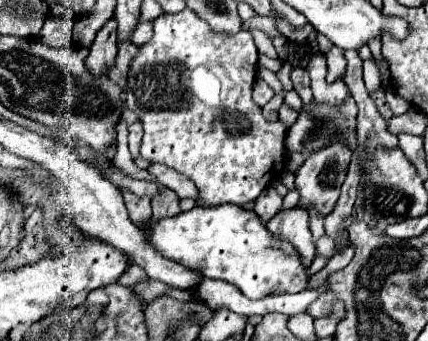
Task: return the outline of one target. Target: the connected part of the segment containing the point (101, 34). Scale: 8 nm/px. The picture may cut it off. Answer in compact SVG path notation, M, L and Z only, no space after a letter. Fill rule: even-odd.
M108 19L104 23L104 27L96 33L96 39L90 47L90 55L86 59L86 65L90 67L90 71L94 71L94 75L100 75L102 71L106 71L108 67L114 65L116 59L116 19Z

